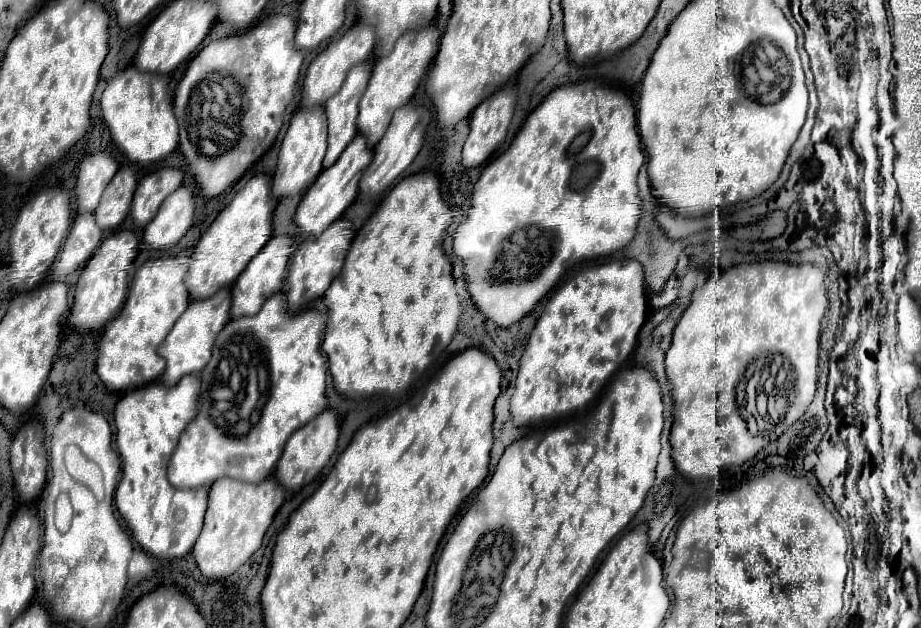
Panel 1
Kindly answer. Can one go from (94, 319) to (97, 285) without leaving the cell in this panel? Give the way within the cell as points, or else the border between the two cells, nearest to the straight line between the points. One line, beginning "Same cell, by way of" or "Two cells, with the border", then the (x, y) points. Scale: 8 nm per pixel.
Same cell, by way of (87, 314)

